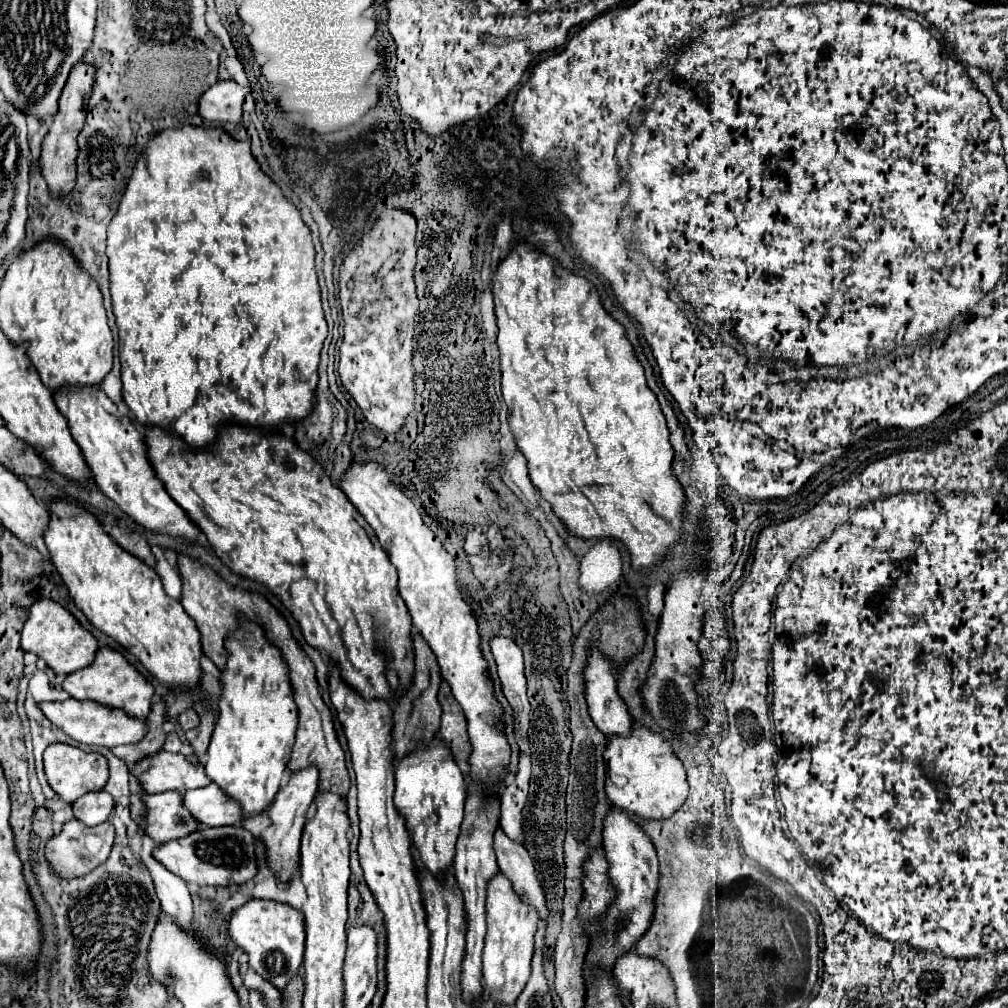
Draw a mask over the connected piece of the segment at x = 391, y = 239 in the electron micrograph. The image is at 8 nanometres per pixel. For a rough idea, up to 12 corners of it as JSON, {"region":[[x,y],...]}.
{"region":[[383,210],[339,268],[339,378],[367,422],[413,410],[417,224]]}

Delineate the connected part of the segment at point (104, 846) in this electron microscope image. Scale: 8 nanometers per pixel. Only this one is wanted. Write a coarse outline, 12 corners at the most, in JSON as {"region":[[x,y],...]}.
{"region":[[65,822],[45,848],[65,878],[107,860],[115,830],[109,822]]}

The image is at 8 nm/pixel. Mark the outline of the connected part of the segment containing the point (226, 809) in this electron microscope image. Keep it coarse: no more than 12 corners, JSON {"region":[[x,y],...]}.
{"region":[[217,784],[183,794],[183,806],[203,826],[241,820],[235,800]]}

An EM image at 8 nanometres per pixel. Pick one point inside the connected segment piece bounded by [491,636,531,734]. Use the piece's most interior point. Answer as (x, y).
(507, 654)

